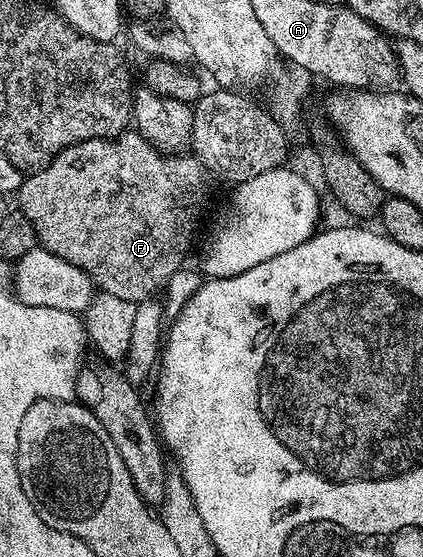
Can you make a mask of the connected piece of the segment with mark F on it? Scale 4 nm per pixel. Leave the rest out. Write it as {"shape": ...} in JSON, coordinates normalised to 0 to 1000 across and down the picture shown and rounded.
{"shape":[[[319,233],[293,235],[284,244],[291,244],[284,251],[232,251],[232,248],[187,251],[154,269],[137,273],[116,291],[116,298],[106,298],[92,309],[71,311],[57,321],[54,332],[45,336],[40,346],[40,357],[45,357],[40,373],[43,379],[59,384],[59,391],[69,391],[69,399],[78,399],[83,429],[97,443],[135,456],[135,463],[154,463],[154,470],[201,485],[201,492],[215,496],[215,506],[232,522],[277,528],[277,535],[296,535],[326,548],[364,533],[374,526],[374,517],[378,522],[392,512],[402,496],[418,483],[435,479],[440,467],[433,465],[440,463],[442,451],[452,445],[452,429],[459,427],[461,415],[470,409],[470,393],[478,391],[480,379],[489,373],[489,357],[499,352],[499,330],[489,325],[494,321],[492,305],[468,280],[459,276],[381,275]]]}

